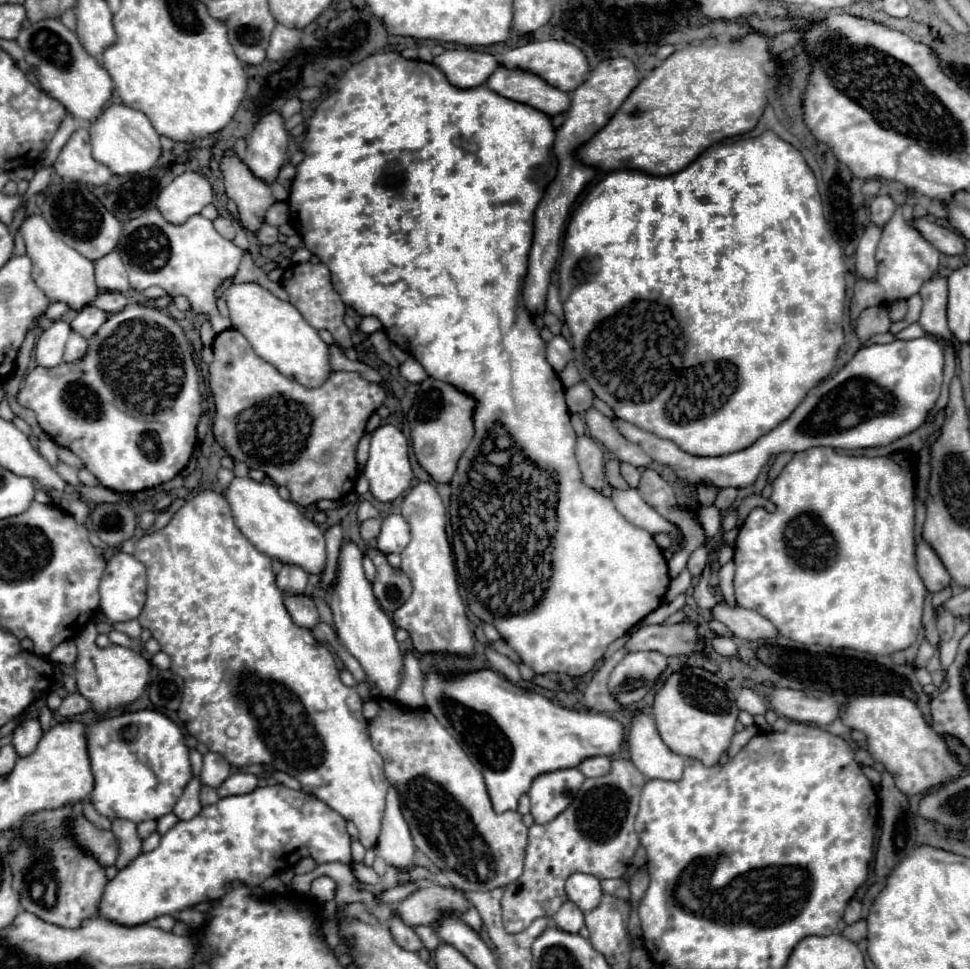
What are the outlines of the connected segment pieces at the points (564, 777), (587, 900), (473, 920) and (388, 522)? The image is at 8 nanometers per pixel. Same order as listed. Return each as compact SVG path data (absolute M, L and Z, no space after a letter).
M560 769L536 777L528 791L534 823L544 825L558 817L570 805L574 791L582 787L582 781L584 775L578 769Z
M574 873L574 875L568 877L566 893L568 893L568 899L576 907L580 907L582 913L588 913L590 909L596 909L598 901L602 899L600 881L592 875L584 875L584 873Z
M472 907L472 909L468 909L466 913L462 913L462 921L466 921L466 925L470 925L476 933L480 931L480 927L482 927L482 919L478 917L478 911Z
M400 513L388 515L382 521L382 531L378 535L378 549L382 553L402 553L410 541L410 527Z

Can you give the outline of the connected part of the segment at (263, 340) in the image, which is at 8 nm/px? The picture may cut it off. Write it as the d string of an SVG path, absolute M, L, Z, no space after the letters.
M258 283L228 285L222 295L230 311L232 327L248 339L258 357L274 365L282 375L292 377L300 385L306 385L308 389L314 389L328 379L328 375L332 373L330 347L320 339L318 331L302 319L294 305L274 297Z

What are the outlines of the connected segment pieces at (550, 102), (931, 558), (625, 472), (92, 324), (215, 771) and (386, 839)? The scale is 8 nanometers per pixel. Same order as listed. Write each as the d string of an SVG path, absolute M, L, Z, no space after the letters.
M498 67L490 75L486 85L490 91L494 91L506 99L530 105L530 107L546 113L548 117L566 113L570 107L568 93L564 93L556 87L550 87L546 81L542 81L540 77L526 73L526 71Z
M918 541L916 547L916 559L918 559L918 573L926 585L926 589L930 593L942 591L944 587L950 585L952 577L948 575L946 567L942 565L942 561L938 559L938 555L930 549L930 545L926 545L924 541Z
M620 461L620 473L622 473L622 477L626 479L626 483L628 483L630 487L636 487L636 485L638 485L638 481L640 481L640 471L638 471L634 465Z
M86 305L86 307L76 315L76 319L70 323L70 327L72 327L72 331L82 333L82 337L90 339L90 337L100 329L100 325L102 325L106 319L108 319L108 313L106 313L106 311L94 307L94 305Z
M204 753L204 767L200 773L200 783L218 789L218 785L222 785L222 781L226 781L226 777L232 773L230 763L218 755L218 753Z
M394 785L388 789L386 811L382 821L382 833L378 839L376 855L380 855L388 865L408 869L416 865L416 847L410 837L410 829L402 817L398 791Z

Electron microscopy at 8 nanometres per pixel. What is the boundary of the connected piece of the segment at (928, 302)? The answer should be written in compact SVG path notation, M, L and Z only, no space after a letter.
M936 277L926 281L926 285L922 285L920 289L920 297L922 297L922 313L920 313L920 327L930 333L936 335L944 341L952 343L952 333L948 329L946 323L946 301L948 301L948 285L944 277Z

